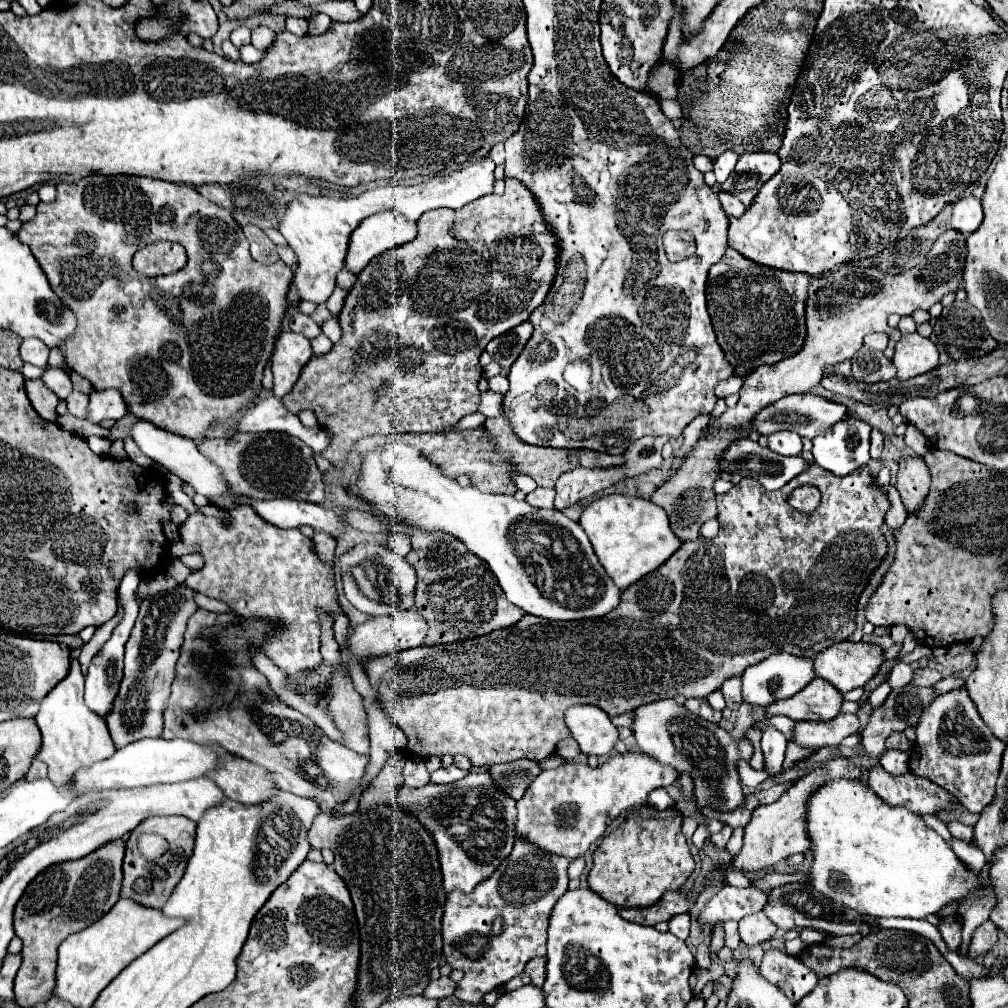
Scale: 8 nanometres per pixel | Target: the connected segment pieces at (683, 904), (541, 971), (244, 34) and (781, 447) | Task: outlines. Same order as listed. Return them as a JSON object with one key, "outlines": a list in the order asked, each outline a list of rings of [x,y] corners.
{"outlines":[[[[677,890],[677,892],[665,894],[657,904],[653,904],[649,908],[639,908],[639,910],[619,908],[619,914],[625,920],[631,920],[631,922],[637,922],[643,926],[655,926],[657,922],[669,922],[673,916],[687,912],[687,908],[689,908],[687,896]]],[[[535,958],[527,962],[525,972],[531,976],[531,982],[535,986],[541,986],[545,982],[545,964],[547,964],[547,958]]],[[[241,26],[241,28],[237,28],[237,30],[231,32],[231,42],[233,42],[237,48],[241,48],[243,44],[249,44],[249,38],[251,38],[251,30],[245,28],[245,26]]],[[[775,432],[769,436],[769,448],[781,456],[799,456],[803,442],[797,432]]]]}

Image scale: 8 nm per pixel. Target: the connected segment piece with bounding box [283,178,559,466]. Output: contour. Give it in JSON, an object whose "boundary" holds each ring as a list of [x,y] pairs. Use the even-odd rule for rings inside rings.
{"boundary":[[[507,178],[507,188],[503,196],[497,194],[487,194],[483,198],[477,198],[475,202],[463,206],[461,210],[449,210],[449,208],[439,208],[439,210],[429,210],[425,212],[419,220],[417,220],[417,238],[397,246],[389,252],[379,254],[377,258],[373,258],[365,270],[357,276],[357,282],[353,286],[353,290],[347,294],[345,298],[345,306],[341,310],[339,316],[339,324],[343,328],[343,338],[339,344],[333,346],[331,352],[327,352],[325,356],[315,356],[301,372],[295,388],[283,398],[283,404],[287,404],[289,412],[299,414],[301,410],[313,410],[319,424],[333,436],[331,448],[327,448],[321,456],[327,458],[329,462],[341,466],[345,462],[347,452],[351,450],[351,446],[355,444],[355,440],[363,438],[363,436],[373,436],[373,434],[391,434],[391,430],[395,434],[401,432],[441,432],[441,430],[451,430],[451,426],[461,420],[465,414],[477,412],[479,408],[479,388],[477,382],[481,378],[481,366],[479,366],[479,356],[485,350],[485,346],[489,344],[489,340],[493,340],[495,336],[501,336],[505,332],[509,332],[511,328],[515,328],[517,324],[523,324],[529,320],[531,312],[543,304],[547,292],[553,286],[553,280],[557,276],[557,260],[559,260],[559,238],[557,234],[551,230],[551,226],[547,224],[547,220],[543,218],[541,206],[535,200],[533,192],[517,178]],[[457,222],[475,222],[475,232],[477,238],[463,242],[453,238],[451,230],[455,228]]]}

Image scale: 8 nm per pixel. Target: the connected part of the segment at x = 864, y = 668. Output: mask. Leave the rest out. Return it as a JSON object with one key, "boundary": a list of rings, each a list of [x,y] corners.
{"boundary":[[[845,640],[815,656],[815,672],[839,688],[841,694],[847,694],[849,690],[865,686],[879,672],[885,662],[883,652],[879,644]]]}

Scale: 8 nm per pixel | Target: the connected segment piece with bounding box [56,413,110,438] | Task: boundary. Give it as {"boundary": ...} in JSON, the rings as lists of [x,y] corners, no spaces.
{"boundary":[[[69,413],[59,416],[56,422],[66,431],[87,438],[91,435],[108,437],[110,429],[104,429],[99,424],[93,424],[87,420],[79,419]]]}

